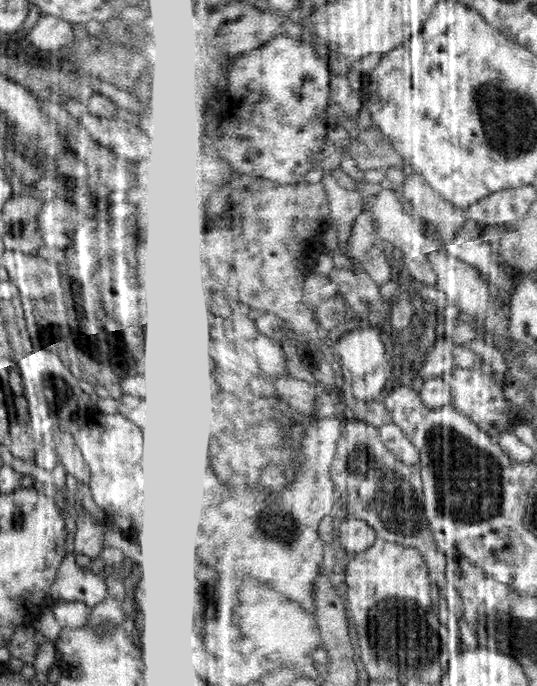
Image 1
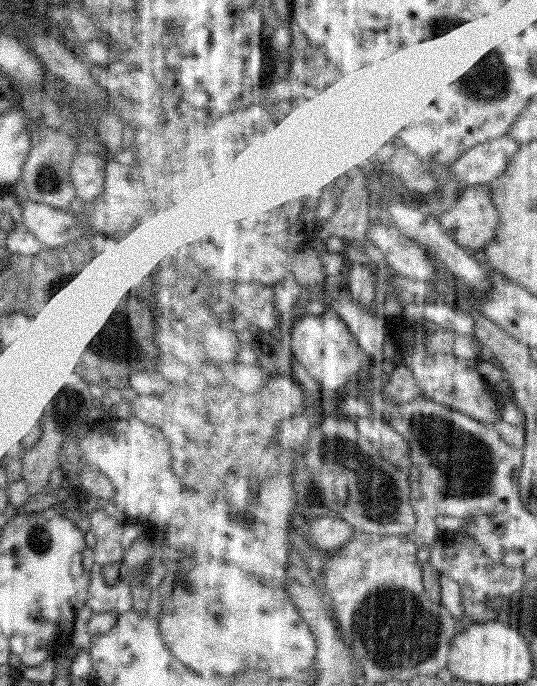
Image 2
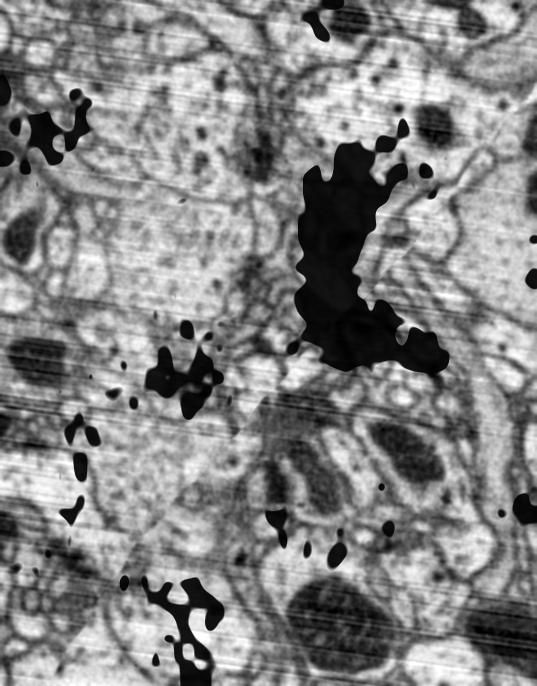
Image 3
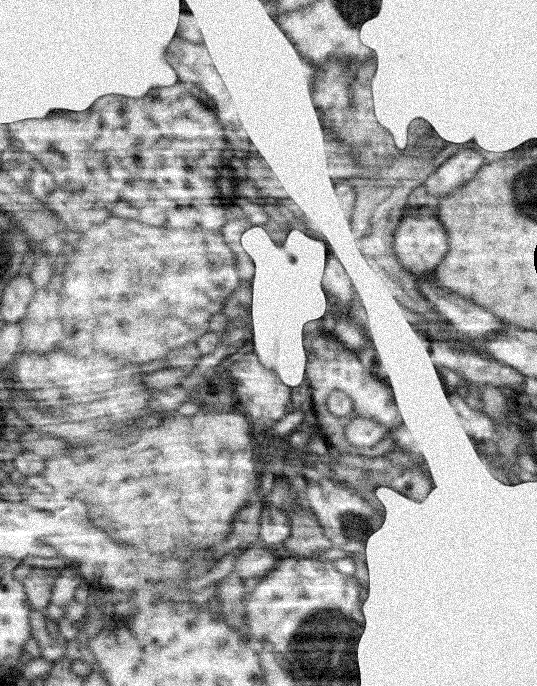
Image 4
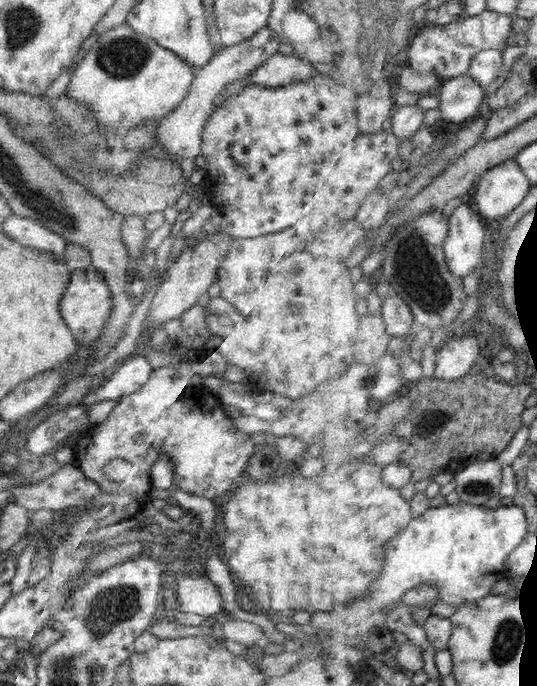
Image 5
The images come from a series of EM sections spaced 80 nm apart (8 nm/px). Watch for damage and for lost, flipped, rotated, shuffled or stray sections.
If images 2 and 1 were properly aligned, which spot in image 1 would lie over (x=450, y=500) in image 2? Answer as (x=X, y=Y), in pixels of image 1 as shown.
(x=459, y=515)

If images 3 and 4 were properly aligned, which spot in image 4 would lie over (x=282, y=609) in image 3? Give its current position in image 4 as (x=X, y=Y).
(x=283, y=643)

